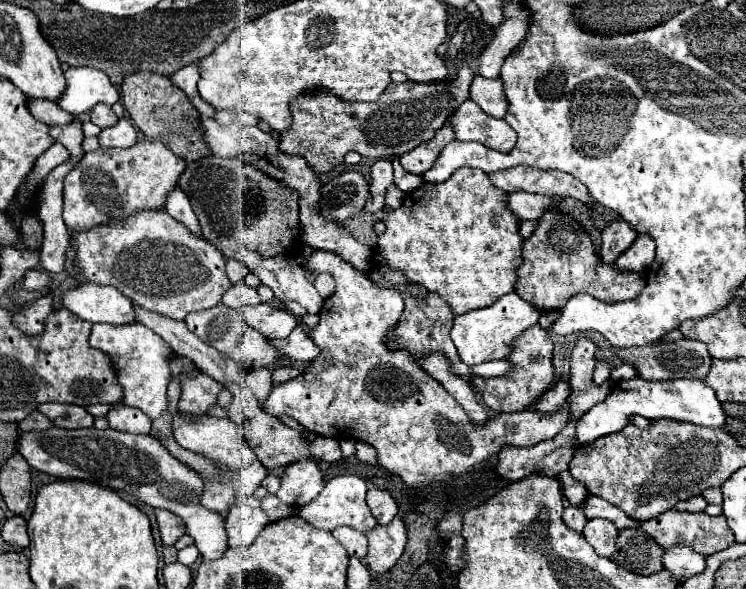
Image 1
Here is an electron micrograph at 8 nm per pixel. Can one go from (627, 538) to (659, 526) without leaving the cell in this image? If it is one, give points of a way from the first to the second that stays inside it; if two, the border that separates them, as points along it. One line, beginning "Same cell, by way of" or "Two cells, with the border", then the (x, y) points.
Two cells, with the border (641, 528), (648, 535), (651, 535), (662, 546), (663, 550)

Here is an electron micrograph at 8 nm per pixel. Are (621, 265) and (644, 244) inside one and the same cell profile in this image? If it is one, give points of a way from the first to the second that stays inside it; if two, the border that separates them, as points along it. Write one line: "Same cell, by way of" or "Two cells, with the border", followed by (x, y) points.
Same cell, by way of (636, 260)

